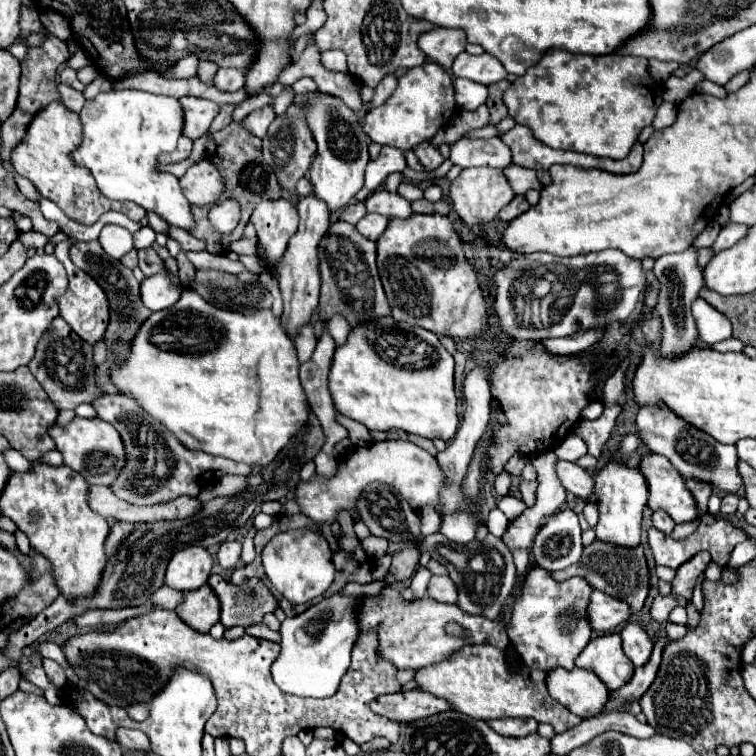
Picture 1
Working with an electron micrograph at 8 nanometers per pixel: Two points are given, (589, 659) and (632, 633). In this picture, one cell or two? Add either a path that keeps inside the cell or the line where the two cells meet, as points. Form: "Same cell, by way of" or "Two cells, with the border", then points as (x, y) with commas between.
Two cells, with the border (620, 632), (623, 644), (623, 651), (625, 652), (625, 655), (633, 662), (633, 665), (636, 668)

